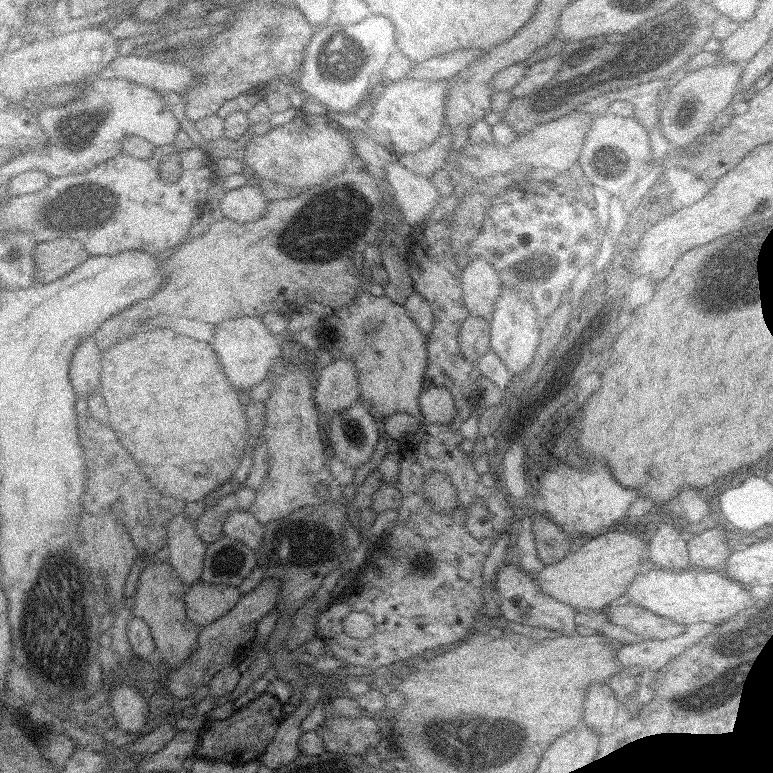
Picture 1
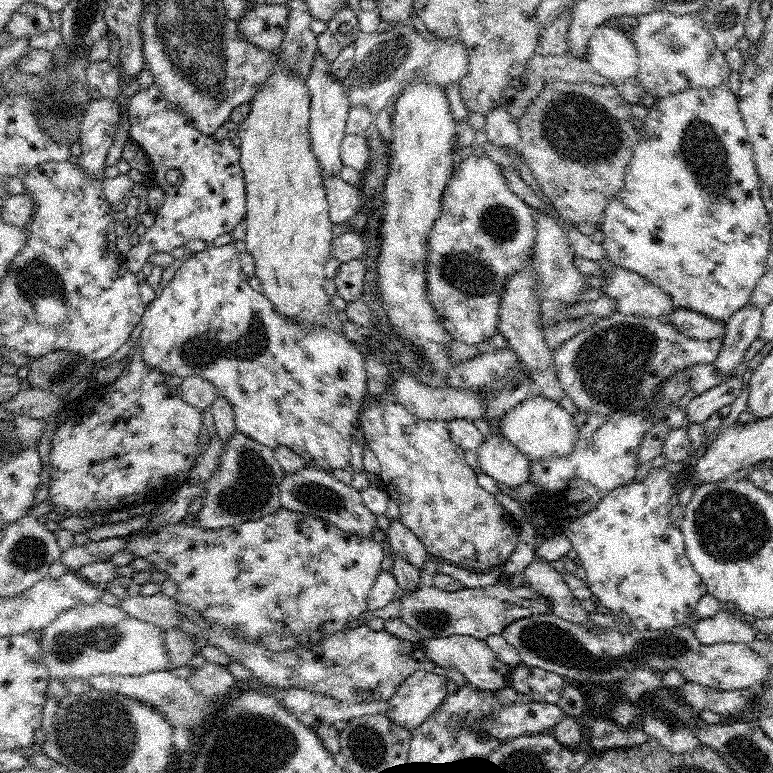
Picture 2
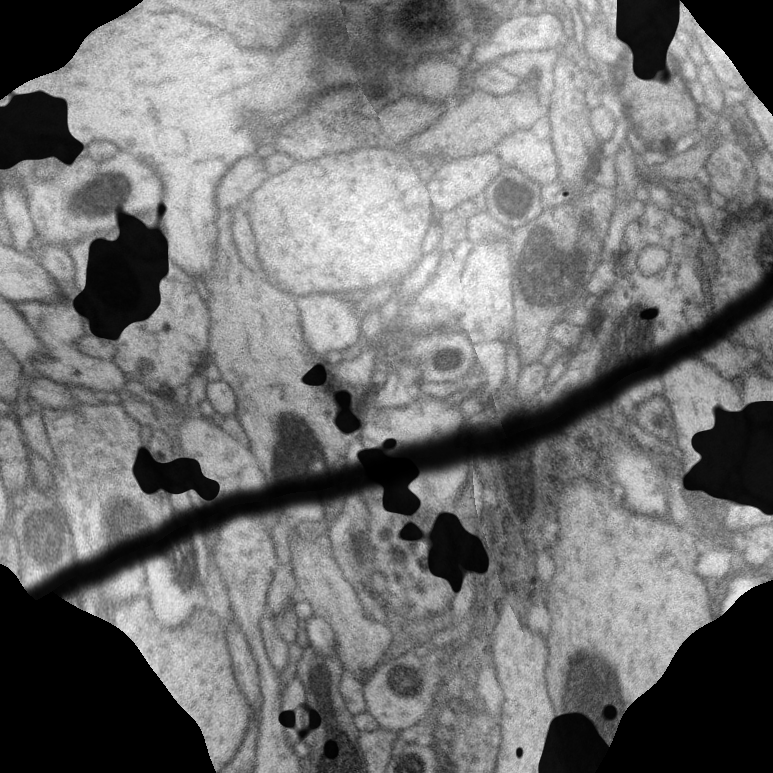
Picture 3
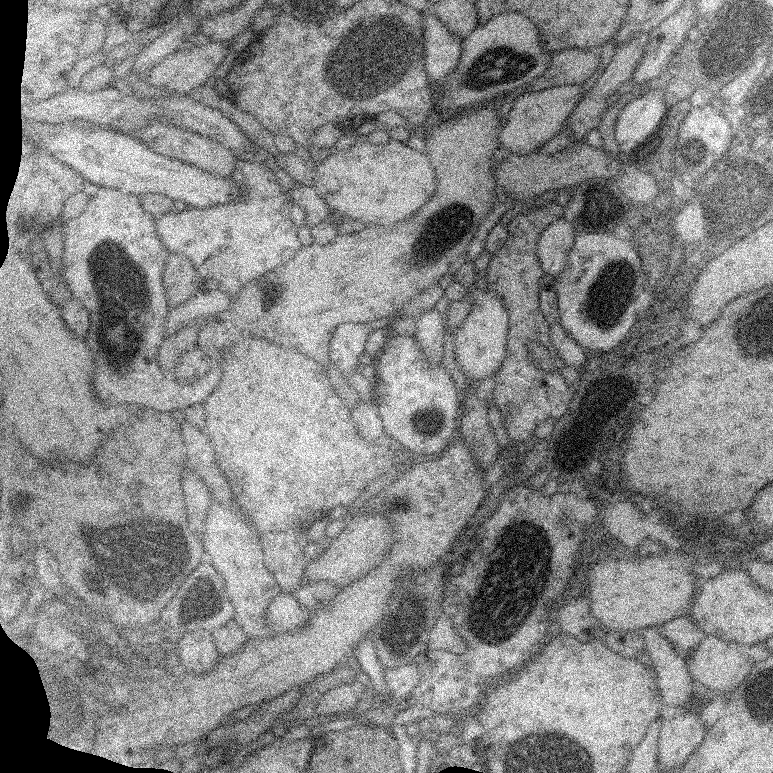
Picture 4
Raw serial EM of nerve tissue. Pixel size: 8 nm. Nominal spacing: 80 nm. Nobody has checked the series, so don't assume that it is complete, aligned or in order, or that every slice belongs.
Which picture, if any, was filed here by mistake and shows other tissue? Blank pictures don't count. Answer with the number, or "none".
2

